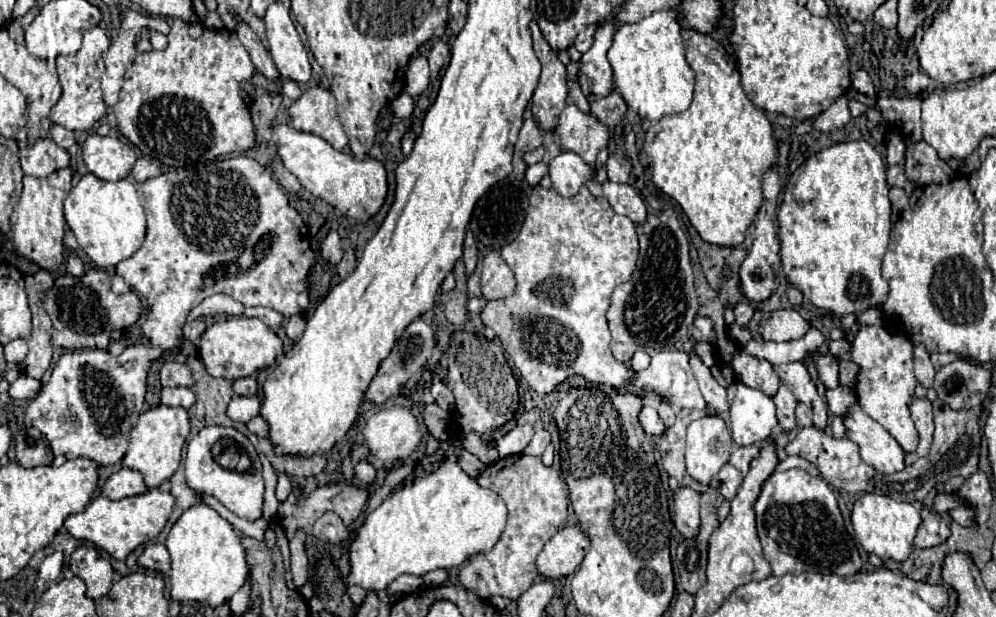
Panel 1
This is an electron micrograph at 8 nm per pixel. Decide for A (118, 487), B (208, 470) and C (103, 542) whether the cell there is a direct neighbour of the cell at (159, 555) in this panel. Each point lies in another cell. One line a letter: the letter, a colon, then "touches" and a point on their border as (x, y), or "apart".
A: apart
B: apart
C: touches (148, 543)

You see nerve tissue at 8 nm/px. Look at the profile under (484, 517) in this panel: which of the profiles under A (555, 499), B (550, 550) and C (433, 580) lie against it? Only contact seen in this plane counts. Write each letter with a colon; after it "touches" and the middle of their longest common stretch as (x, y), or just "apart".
A: touches (504, 524)
B: apart
C: touches (434, 570)

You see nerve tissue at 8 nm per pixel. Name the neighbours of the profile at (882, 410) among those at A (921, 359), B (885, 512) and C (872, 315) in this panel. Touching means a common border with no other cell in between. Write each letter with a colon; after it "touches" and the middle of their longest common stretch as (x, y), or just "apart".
A: touches (912, 365)
B: apart
C: touches (873, 325)

